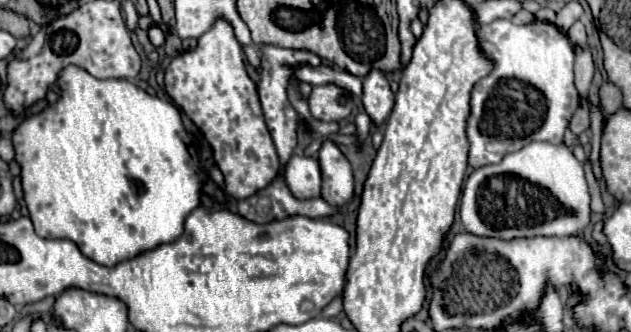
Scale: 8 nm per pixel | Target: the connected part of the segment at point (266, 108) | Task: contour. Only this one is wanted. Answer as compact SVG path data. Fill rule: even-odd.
M264 46L262 48L262 74L259 82L257 83L258 94L263 111L264 118L266 118L266 126L272 134L272 140L276 144L276 151L280 164L284 166L288 162L288 158L292 156L292 150L297 145L297 131L298 131L298 113L289 102L287 96L287 86L292 76L292 66L294 60L298 62L306 62L310 66L318 66L320 58L312 52L296 52L294 58L294 50L286 50L286 48L278 48L278 46Z

